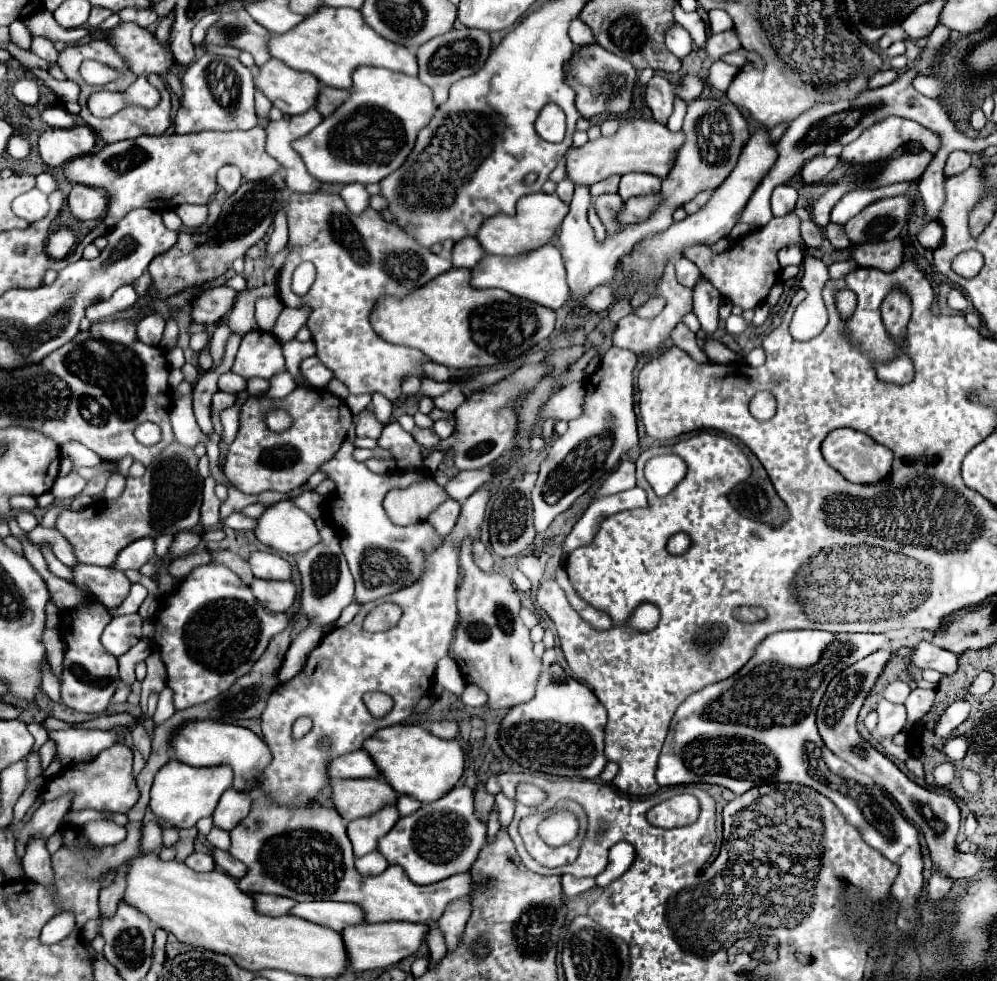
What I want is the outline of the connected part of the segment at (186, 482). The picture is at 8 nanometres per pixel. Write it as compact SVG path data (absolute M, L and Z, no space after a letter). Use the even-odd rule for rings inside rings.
M175 441L159 455L157 463L147 467L141 479L127 479L127 487L119 499L91 503L81 511L63 509L57 517L55 529L59 529L71 543L73 553L81 563L111 567L117 553L141 537L191 531L199 523L201 491L203 477L199 477L193 449ZM93 509L99 509L99 513L93 513Z

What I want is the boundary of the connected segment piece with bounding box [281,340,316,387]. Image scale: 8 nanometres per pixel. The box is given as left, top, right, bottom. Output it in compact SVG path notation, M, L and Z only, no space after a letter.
M296 340L282 342L281 346L287 370L293 376L297 384L308 387L308 384L300 373L299 366L303 359L316 354L315 343L312 340L306 342Z

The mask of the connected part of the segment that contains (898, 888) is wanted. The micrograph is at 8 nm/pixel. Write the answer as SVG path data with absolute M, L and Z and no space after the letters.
M779 631L769 635L747 661L747 665L733 677L707 685L705 689L689 695L676 710L670 731L664 741L657 766L657 783L661 787L675 787L685 783L713 783L731 789L737 795L759 787L781 783L807 785L827 799L831 799L843 817L859 829L863 841L881 851L889 861L899 865L899 875L891 887L891 895L899 907L897 927L913 929L917 923L915 901L923 887L923 859L919 849L917 829L897 811L893 801L879 789L871 777L853 769L843 759L833 755L815 725L817 705L829 681L855 661L883 649L889 643L887 635L873 633L827 633L827 631Z

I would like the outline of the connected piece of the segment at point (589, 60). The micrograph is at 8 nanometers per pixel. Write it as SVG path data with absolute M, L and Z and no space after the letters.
M583 45L575 49L575 55L567 63L567 79L579 83L573 85L575 89L575 107L579 109L581 117L591 119L603 113L625 113L631 109L633 99L633 85L637 81L637 71L627 59L617 57L609 51L603 51L601 45Z

